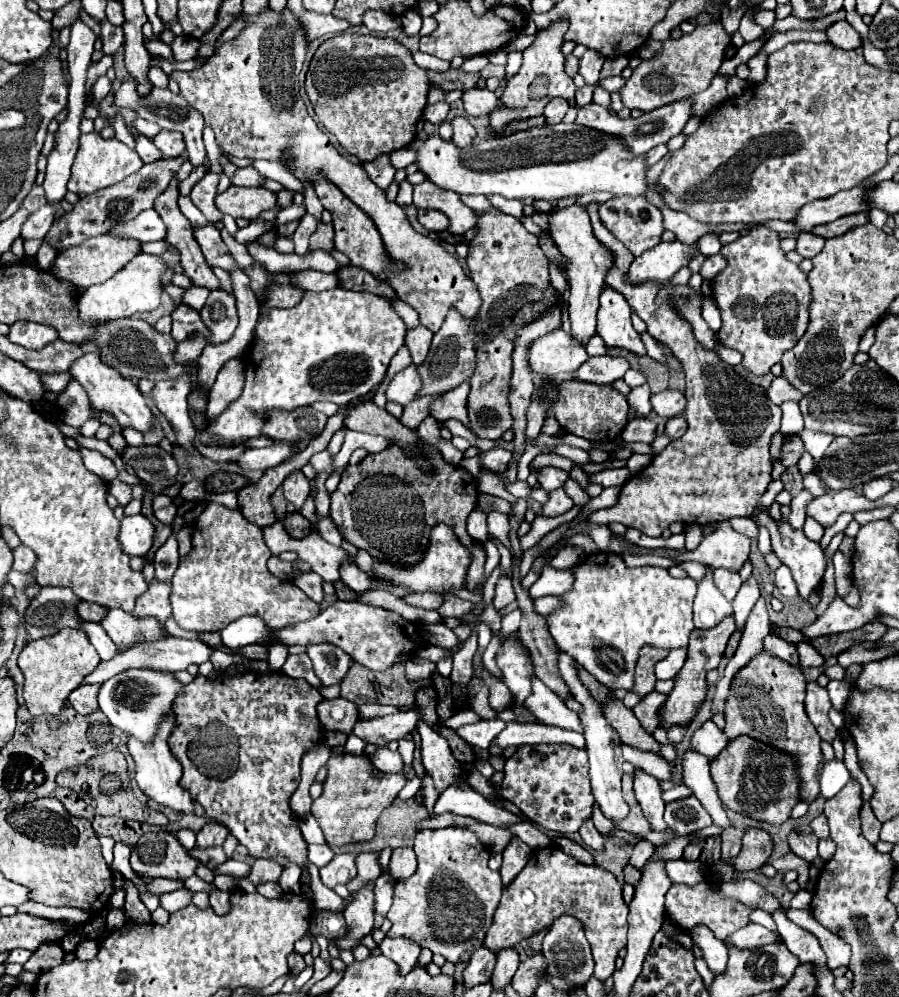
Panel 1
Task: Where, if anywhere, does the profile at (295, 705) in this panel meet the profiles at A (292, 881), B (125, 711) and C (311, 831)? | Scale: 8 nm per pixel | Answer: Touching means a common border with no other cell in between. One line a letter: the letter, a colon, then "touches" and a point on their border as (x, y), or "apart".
A: touches (294, 862)
B: touches (176, 699)
C: touches (301, 832)

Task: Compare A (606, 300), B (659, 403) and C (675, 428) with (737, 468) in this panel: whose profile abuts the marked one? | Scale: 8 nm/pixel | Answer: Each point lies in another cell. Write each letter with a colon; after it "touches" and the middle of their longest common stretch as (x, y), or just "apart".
A: touches (621, 294)
B: touches (686, 401)
C: touches (686, 428)

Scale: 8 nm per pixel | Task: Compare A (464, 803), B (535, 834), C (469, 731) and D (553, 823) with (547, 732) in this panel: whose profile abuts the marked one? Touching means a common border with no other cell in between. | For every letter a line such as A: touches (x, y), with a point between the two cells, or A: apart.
A: apart
B: apart
C: touches (499, 733)
D: touches (553, 743)

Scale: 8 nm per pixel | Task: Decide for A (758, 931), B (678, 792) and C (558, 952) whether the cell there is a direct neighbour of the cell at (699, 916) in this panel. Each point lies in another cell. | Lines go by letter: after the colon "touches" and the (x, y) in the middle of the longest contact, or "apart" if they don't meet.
A: touches (738, 928)
B: apart
C: apart

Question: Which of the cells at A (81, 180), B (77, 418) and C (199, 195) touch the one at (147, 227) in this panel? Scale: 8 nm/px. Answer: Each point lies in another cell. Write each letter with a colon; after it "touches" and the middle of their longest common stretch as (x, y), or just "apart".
A: apart
B: apart
C: apart

